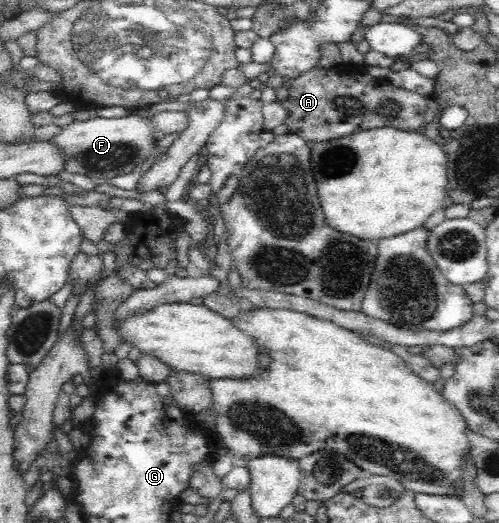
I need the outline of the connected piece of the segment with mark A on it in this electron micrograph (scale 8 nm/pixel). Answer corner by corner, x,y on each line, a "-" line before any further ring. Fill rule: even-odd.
342,63
328,69
318,65
273,90
274,102
288,110
284,119
287,131
308,144
383,126
417,131
423,127
427,109
425,96
392,85
385,77
372,77
364,64

